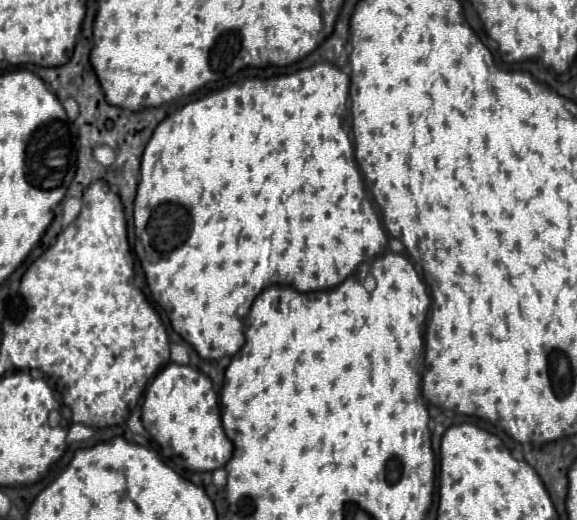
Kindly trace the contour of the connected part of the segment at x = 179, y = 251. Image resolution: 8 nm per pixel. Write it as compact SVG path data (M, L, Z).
M318 63L308 69L298 69L288 75L276 75L270 79L250 77L242 83L226 85L214 93L208 93L196 101L186 103L168 115L154 129L140 163L140 183L138 195L134 199L134 225L136 225L136 245L134 251L146 273L148 289L152 299L162 305L168 313L172 329L194 347L202 359L222 359L238 353L244 341L244 327L240 323L250 311L256 295L270 285L292 285L302 293L328 289L340 285L354 269L370 257L376 257L386 249L386 233L380 225L378 211L370 203L364 191L360 171L354 161L354 147L350 141L350 121L348 121L348 85L350 77L330 63Z

